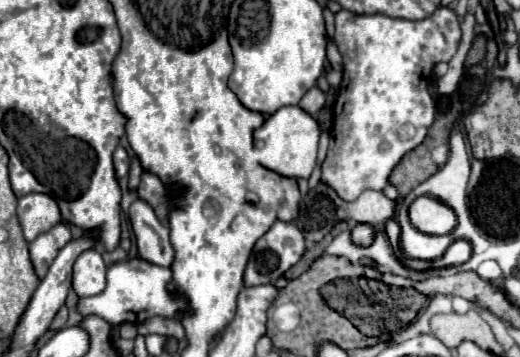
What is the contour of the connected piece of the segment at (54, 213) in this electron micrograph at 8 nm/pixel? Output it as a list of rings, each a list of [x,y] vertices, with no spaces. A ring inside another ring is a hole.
[[[26,194],[18,200],[18,220],[24,230],[26,242],[32,242],[38,234],[50,230],[60,222],[60,210],[54,198],[48,194]]]

